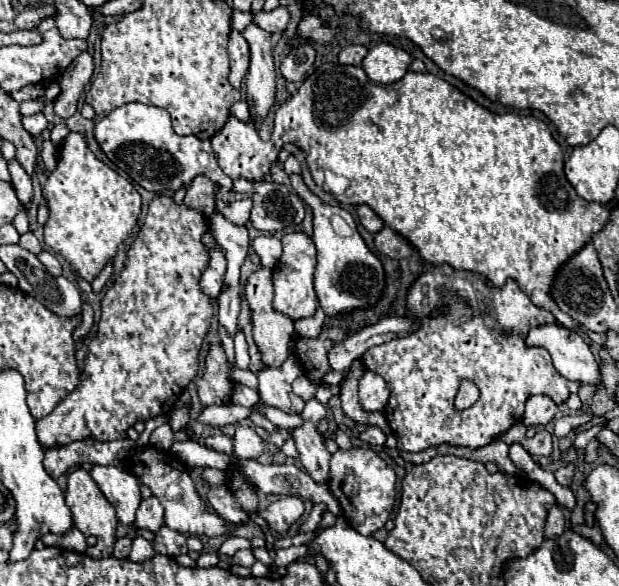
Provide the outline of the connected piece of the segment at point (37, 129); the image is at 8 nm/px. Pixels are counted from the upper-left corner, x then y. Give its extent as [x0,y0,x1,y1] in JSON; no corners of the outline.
[23,112,47,136]

